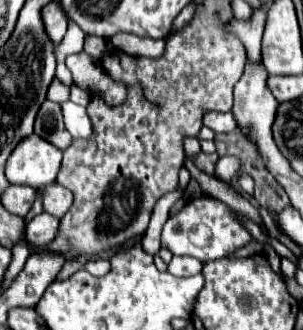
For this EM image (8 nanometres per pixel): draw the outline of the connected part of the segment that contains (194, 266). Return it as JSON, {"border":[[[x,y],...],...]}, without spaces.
{"border":[[[172,257],[172,261],[168,263],[168,273],[176,275],[176,277],[188,277],[188,275],[196,275],[202,271],[202,263],[196,261],[194,257]]]}

